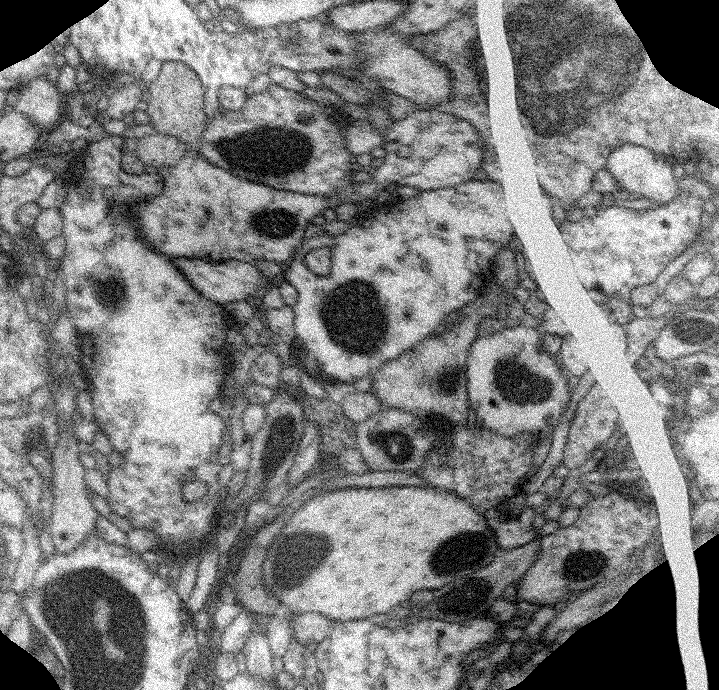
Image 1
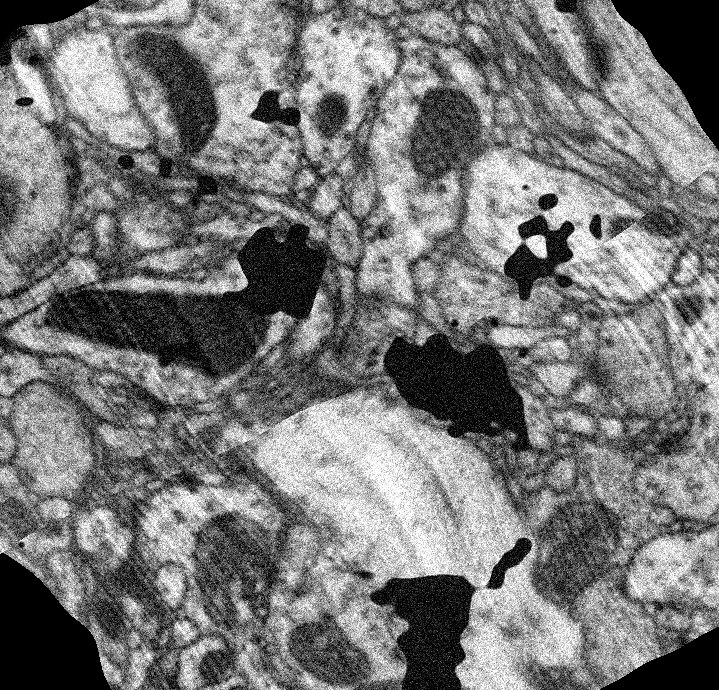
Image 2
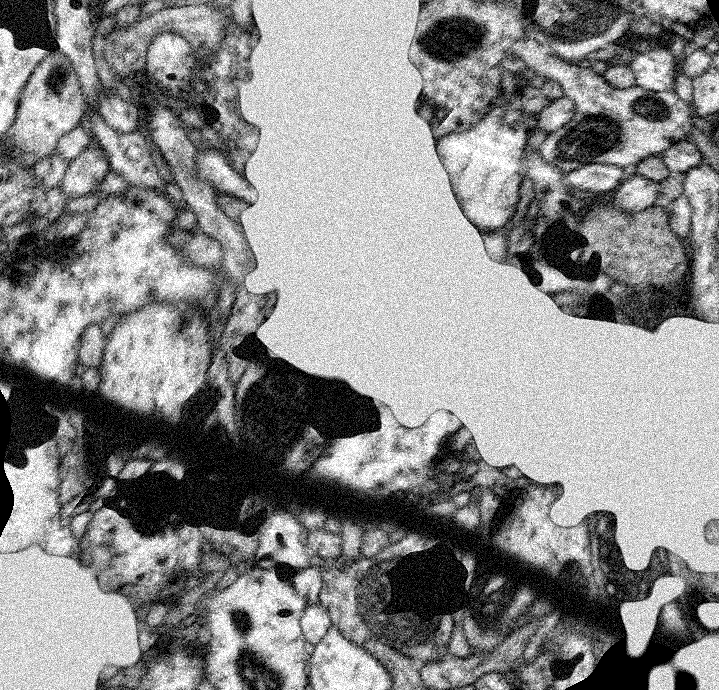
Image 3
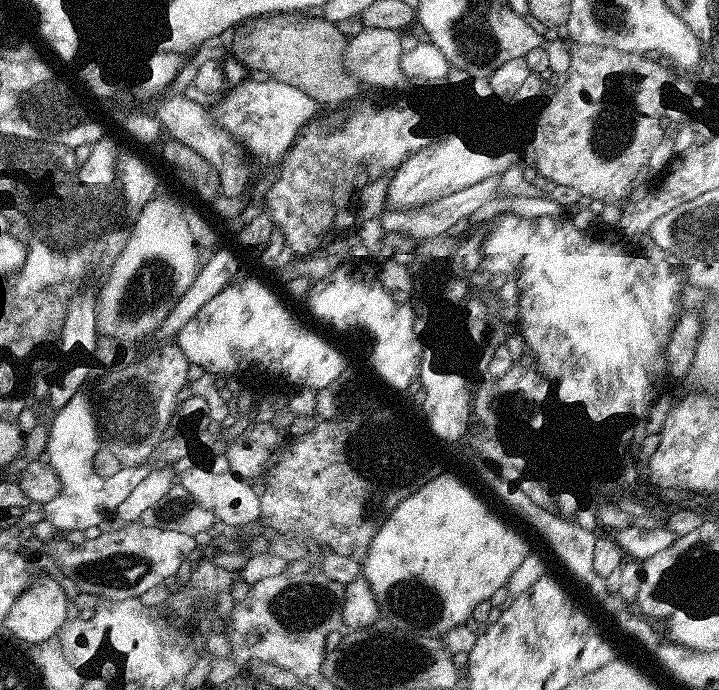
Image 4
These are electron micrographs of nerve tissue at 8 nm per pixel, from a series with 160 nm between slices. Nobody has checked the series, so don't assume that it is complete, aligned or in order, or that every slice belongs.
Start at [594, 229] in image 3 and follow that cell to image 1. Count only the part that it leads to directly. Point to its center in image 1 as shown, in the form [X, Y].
[177, 102]

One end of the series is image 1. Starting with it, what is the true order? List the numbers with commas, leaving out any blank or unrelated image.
1, 4, 3, 2

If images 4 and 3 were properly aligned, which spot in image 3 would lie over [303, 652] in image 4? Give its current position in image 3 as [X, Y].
[105, 527]

